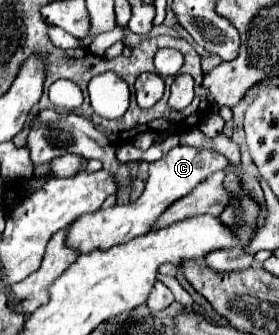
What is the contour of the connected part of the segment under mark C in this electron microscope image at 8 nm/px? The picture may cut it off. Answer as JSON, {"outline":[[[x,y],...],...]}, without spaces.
{"outline":[[[176,146],[162,160],[156,160],[150,164],[150,178],[146,182],[142,196],[136,202],[116,204],[116,206],[106,208],[106,210],[98,210],[98,212],[90,212],[86,216],[80,216],[72,224],[72,228],[66,236],[68,238],[66,242],[70,242],[72,248],[86,254],[86,252],[92,252],[96,248],[106,250],[114,244],[128,242],[134,236],[146,234],[168,206],[172,206],[182,196],[190,194],[210,174],[214,174],[218,170],[226,170],[226,168],[228,168],[228,160],[222,154],[216,154],[212,150],[196,150],[192,146]]]}

